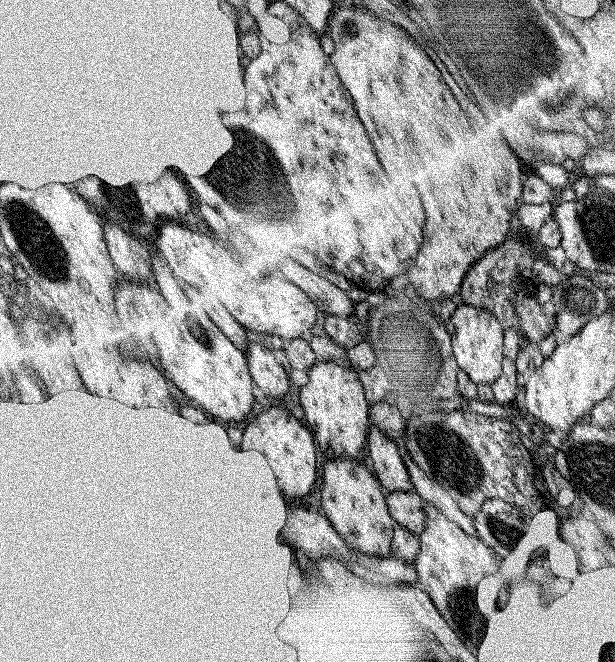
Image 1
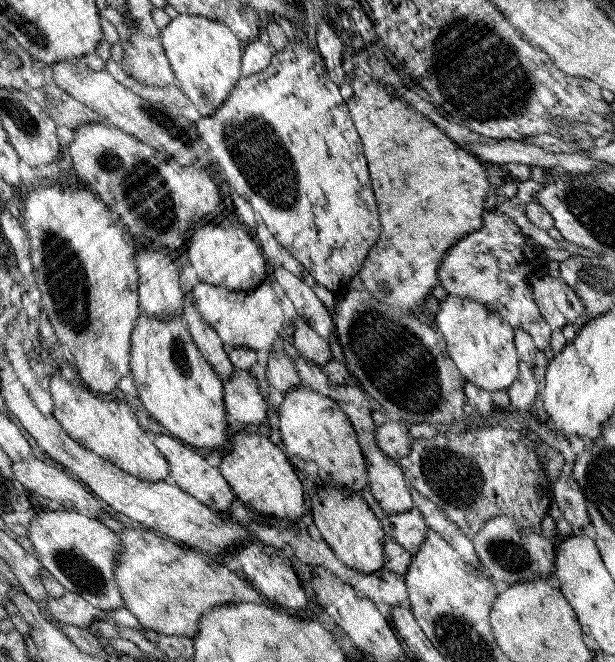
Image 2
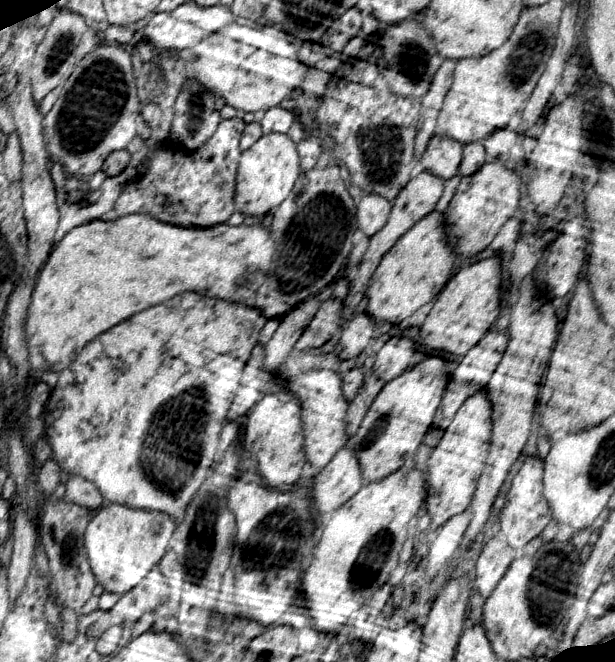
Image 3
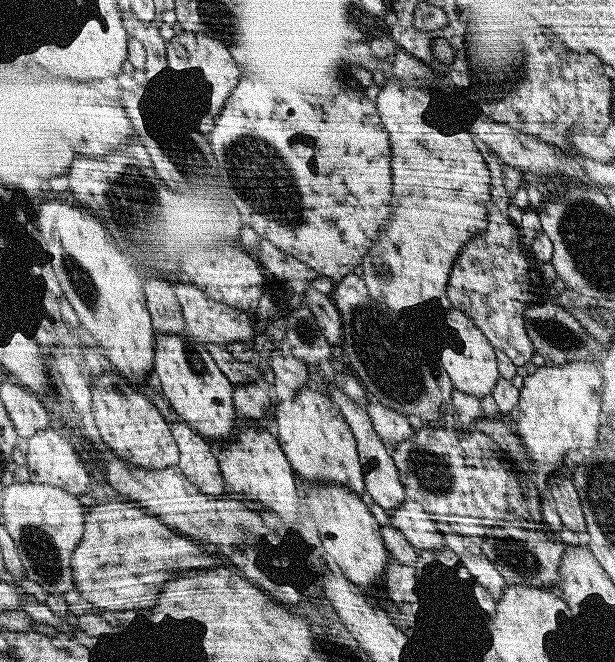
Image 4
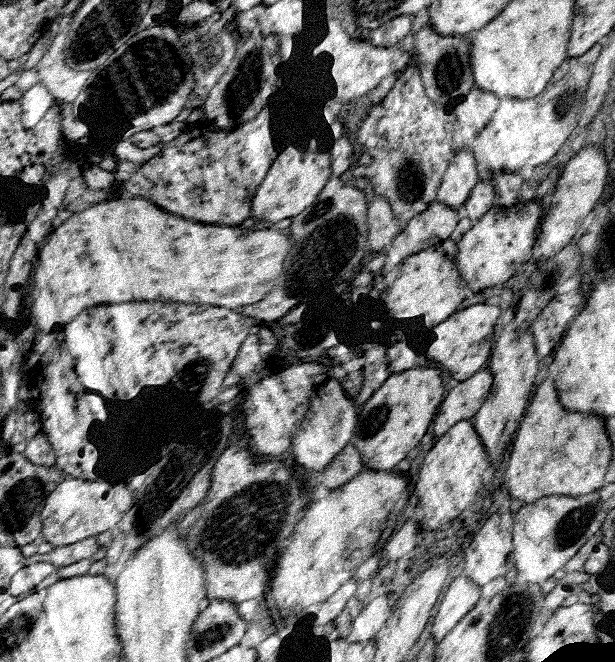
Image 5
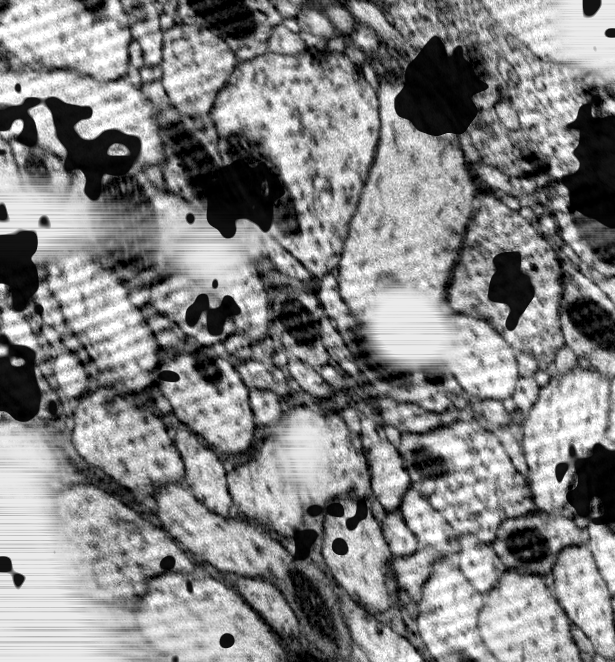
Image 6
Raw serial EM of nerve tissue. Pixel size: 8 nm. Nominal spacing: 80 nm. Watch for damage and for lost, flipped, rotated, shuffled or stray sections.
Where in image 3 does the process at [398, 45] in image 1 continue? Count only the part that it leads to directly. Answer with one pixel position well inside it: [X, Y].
[105, 270]

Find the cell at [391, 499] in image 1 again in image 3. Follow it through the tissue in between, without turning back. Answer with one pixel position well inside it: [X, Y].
[442, 157]

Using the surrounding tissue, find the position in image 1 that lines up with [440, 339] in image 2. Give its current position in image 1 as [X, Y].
[448, 338]

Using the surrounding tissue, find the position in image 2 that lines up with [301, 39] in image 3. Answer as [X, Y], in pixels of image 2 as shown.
[585, 458]

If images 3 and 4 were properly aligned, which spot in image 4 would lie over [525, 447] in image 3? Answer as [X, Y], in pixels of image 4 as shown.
[105, 490]

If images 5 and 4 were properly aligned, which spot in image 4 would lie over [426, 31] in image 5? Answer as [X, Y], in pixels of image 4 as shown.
[568, 546]

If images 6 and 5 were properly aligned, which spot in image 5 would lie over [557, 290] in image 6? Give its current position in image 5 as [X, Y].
[220, 125]

